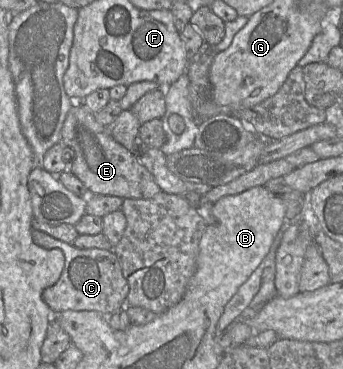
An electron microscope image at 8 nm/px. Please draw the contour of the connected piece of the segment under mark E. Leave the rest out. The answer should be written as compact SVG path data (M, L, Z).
M74 101L61 131L61 142L74 151L70 171L94 194L149 199L162 191L154 176L139 162L137 154L116 142L108 128L100 125L82 103Z

